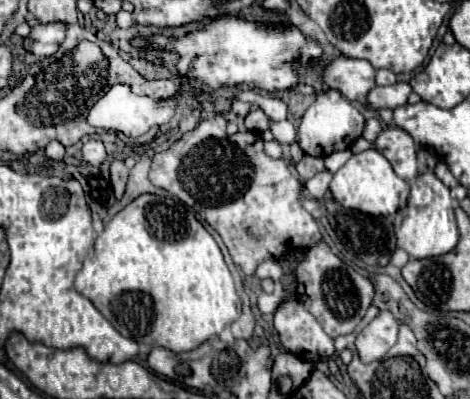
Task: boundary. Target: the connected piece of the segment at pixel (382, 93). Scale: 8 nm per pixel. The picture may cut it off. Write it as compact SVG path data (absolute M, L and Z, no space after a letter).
M405 82L393 84L393 86L375 86L367 94L367 102L363 102L365 110L381 110L381 108L397 108L407 102L407 96L411 92L411 86Z

